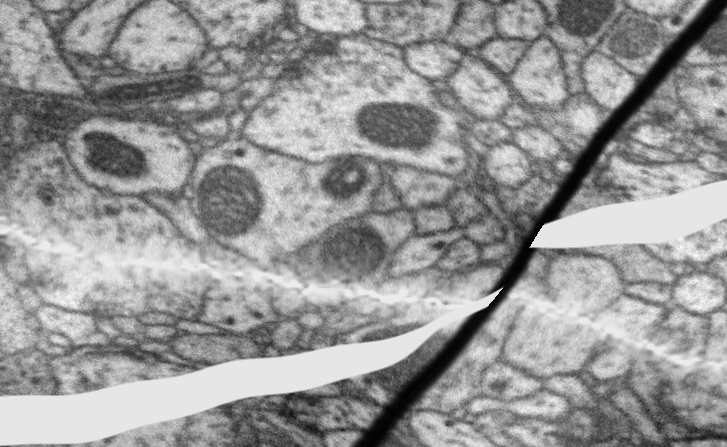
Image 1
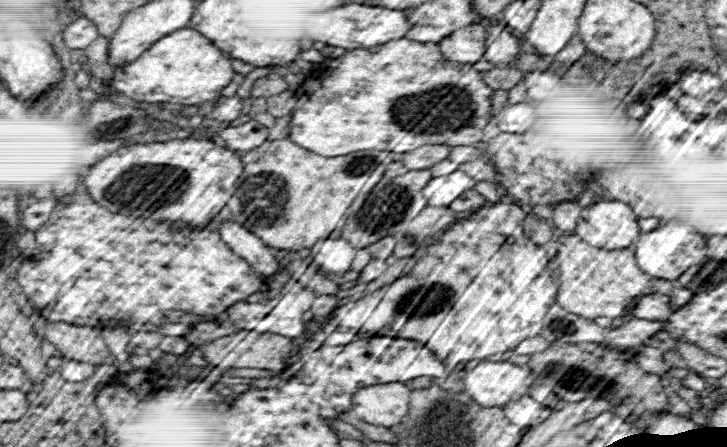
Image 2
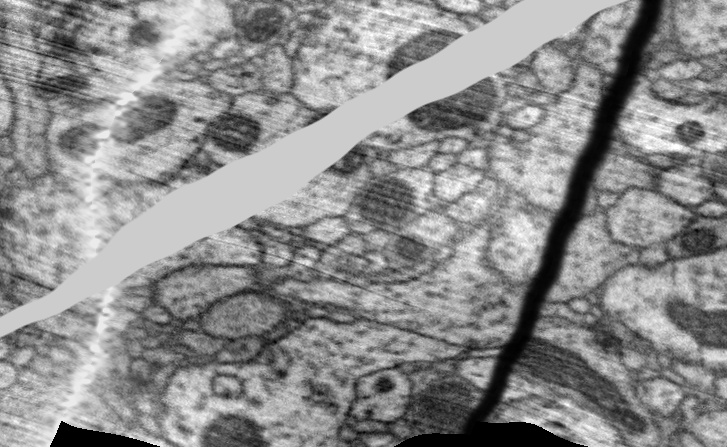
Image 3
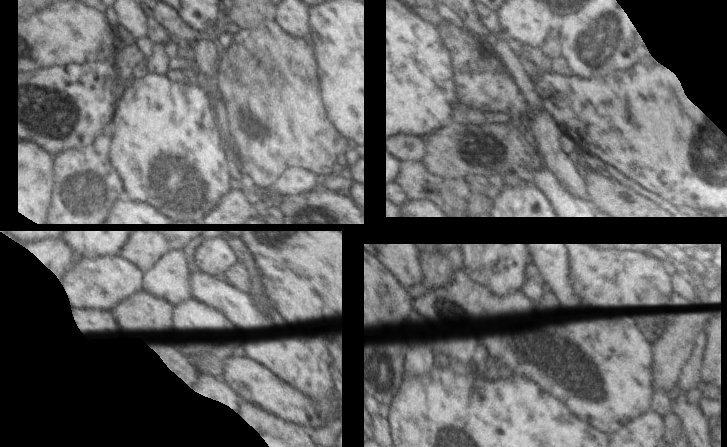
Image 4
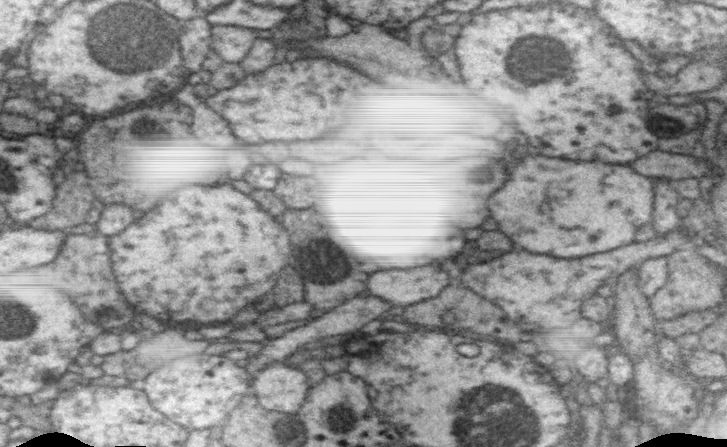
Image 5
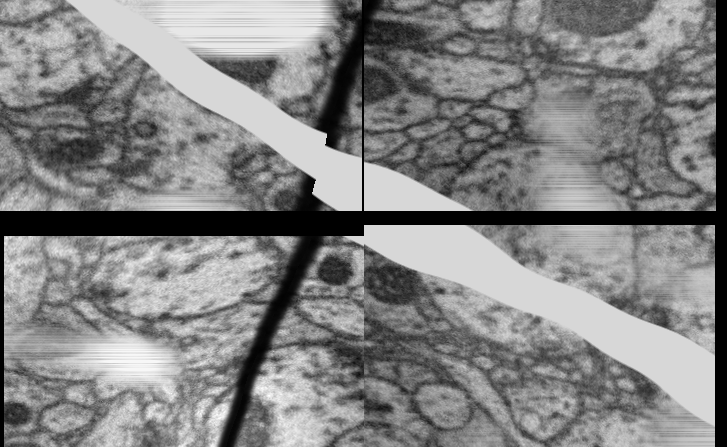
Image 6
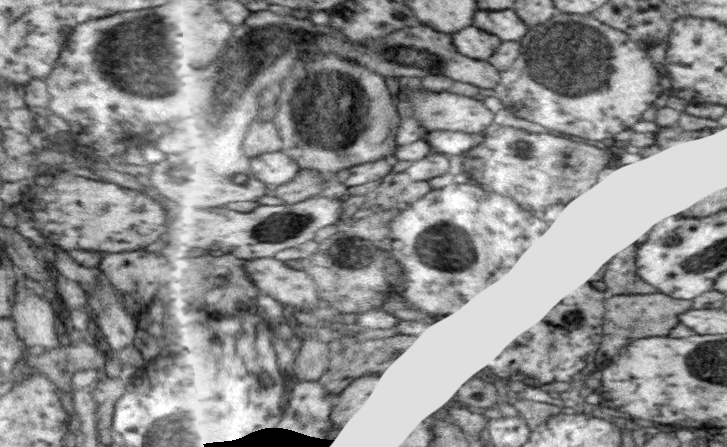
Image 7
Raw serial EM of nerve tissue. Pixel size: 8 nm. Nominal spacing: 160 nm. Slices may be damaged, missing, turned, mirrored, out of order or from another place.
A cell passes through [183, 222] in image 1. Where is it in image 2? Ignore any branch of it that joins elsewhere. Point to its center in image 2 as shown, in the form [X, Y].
[263, 258]

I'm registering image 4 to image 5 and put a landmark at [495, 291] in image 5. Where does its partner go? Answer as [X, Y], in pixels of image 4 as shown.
[601, 264]

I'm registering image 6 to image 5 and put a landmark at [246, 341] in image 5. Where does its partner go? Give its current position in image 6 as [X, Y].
[482, 355]

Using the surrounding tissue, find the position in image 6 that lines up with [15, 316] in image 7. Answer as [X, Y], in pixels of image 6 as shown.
[97, 381]

